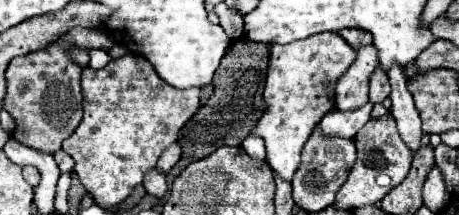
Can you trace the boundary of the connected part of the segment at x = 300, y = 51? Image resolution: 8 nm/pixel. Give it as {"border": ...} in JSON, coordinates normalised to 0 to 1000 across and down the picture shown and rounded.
{"border":[[[697,153],[684,172],[636,191],[627,209],[588,209],[588,293],[584,293],[584,349],[575,405],[575,470],[584,507],[549,591],[549,628],[575,647],[580,712],[584,712],[580,749],[597,786],[597,805],[610,814],[614,833],[636,842],[636,814],[654,767],[658,684],[667,674],[675,619],[697,572],[697,553],[728,498],[728,395],[771,284],[776,284],[776,237],[763,209],[754,209],[754,191],[736,153]]]}

